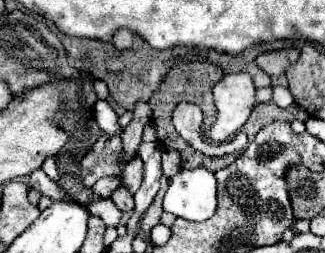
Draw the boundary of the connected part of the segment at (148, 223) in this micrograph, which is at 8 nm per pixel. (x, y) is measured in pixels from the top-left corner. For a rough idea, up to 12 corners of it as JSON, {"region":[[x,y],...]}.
{"region":[[160,178],[154,202],[140,220],[142,236],[160,222],[168,180]]}

